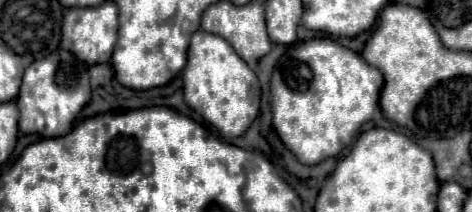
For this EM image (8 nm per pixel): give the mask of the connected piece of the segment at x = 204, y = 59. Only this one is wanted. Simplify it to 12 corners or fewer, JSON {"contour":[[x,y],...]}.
{"contour":[[191,35],[185,103],[223,137],[259,113],[257,75],[223,37]]}

